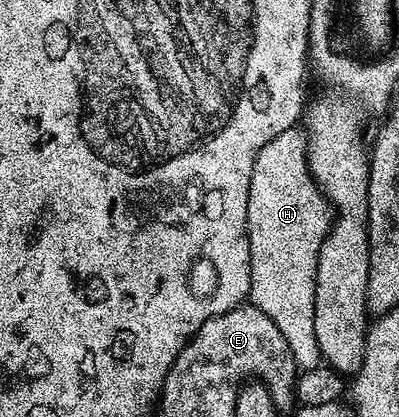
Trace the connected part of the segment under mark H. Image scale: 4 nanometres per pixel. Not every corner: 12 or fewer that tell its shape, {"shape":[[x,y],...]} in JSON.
{"shape":[[291,126],[254,160],[248,298],[301,371],[334,211]]}

